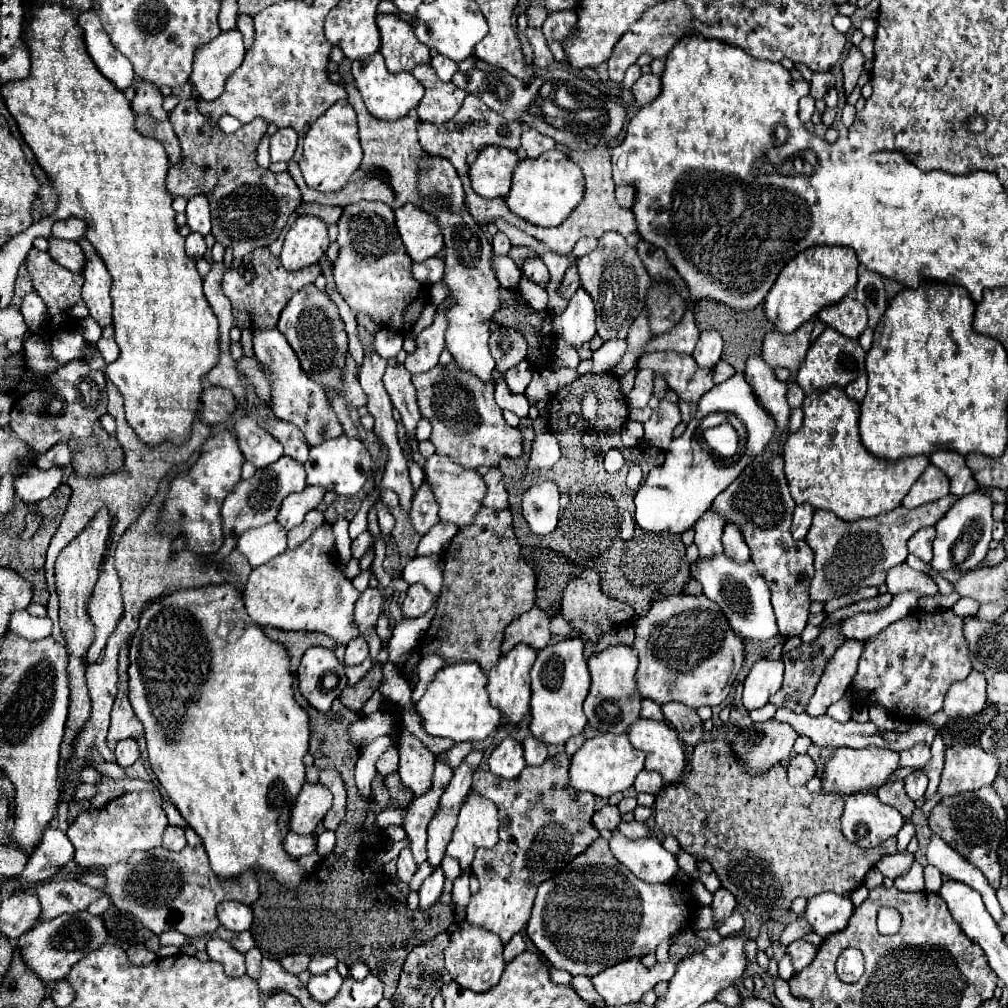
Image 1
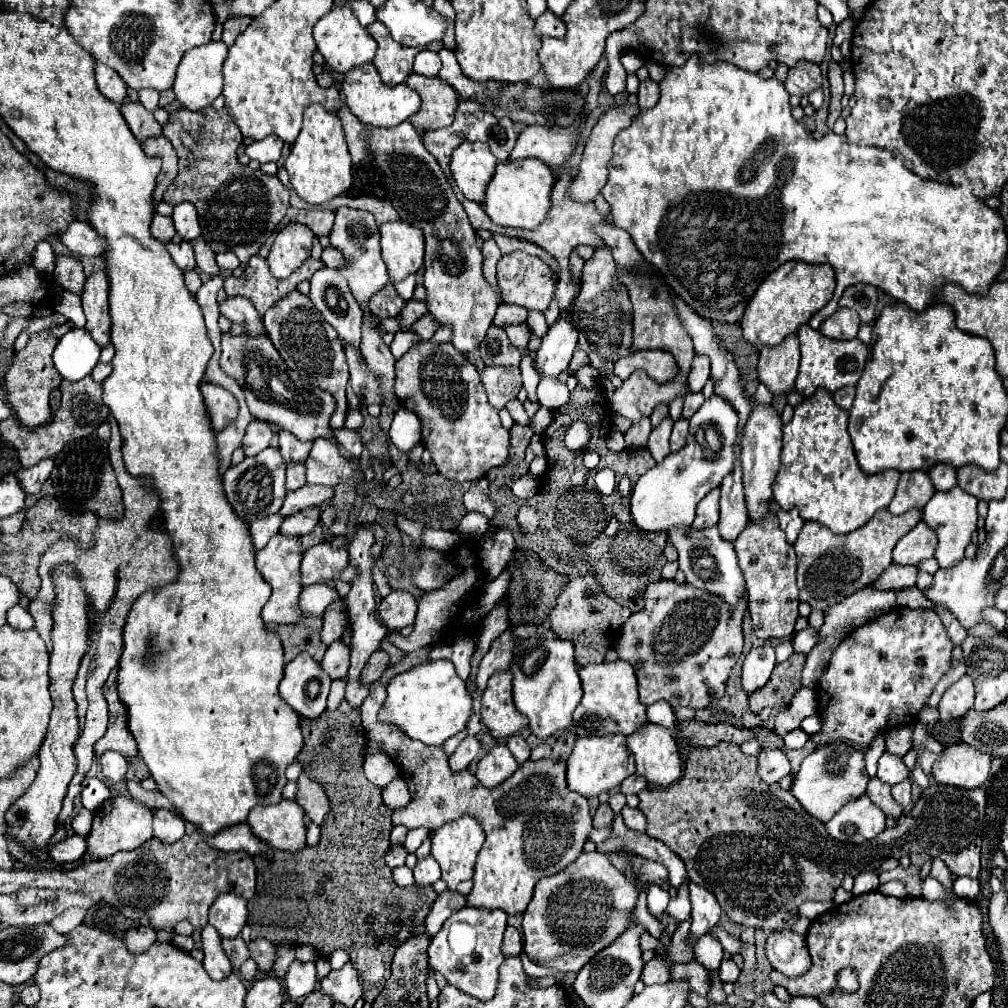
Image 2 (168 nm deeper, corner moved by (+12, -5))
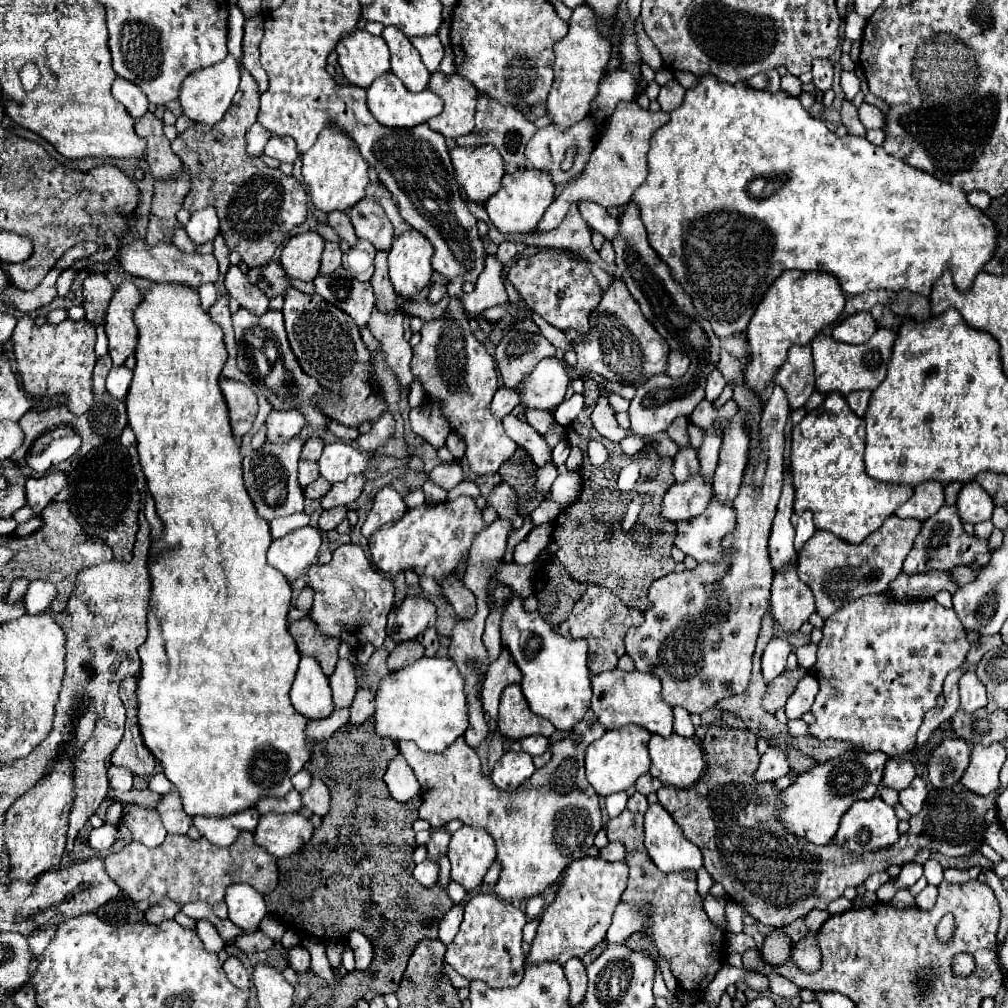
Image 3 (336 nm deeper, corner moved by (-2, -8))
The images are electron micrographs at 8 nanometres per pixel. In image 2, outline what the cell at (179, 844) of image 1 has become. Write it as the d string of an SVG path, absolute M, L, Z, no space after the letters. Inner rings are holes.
M156 810L154 812L154 836L160 838L162 842L176 842L184 836L184 820L172 814L170 810Z

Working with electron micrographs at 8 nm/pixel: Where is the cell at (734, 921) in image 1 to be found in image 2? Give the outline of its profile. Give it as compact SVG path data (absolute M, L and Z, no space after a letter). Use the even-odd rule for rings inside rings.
M704 934L696 940L694 944L694 958L710 972L718 972L720 968L720 962L722 962L722 946L720 942L710 936L710 934Z

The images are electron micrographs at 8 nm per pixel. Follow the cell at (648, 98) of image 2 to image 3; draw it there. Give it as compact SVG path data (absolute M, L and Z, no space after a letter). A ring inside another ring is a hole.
M668 81L662 89L660 89L660 95L658 95L658 103L662 107L662 111L670 113L674 109L678 109L684 101L684 87L678 83L678 81Z

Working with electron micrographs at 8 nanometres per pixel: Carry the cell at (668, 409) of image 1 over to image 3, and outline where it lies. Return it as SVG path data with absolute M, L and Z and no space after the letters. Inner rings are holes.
M690 445L680 447L680 451L676 453L676 457L672 461L674 461L672 473L674 473L676 481L686 481L690 475L694 475L694 473L700 471L698 457L696 457L696 449L690 447Z

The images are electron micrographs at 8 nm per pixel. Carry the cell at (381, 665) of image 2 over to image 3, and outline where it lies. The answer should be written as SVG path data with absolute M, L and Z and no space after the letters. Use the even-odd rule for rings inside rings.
M404 641L400 645L396 645L396 649L390 653L388 657L388 665L392 665L392 671L398 671L398 669L404 669L408 667L410 663L414 663L416 659L420 659L424 655L424 649L418 641Z

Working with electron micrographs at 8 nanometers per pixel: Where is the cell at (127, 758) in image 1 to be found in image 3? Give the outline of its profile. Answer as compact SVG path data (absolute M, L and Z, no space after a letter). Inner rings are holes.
M110 765L110 767L108 767L108 781L110 781L110 787L112 787L112 789L130 791L130 789L132 789L134 775L132 775L132 771L128 771L126 767L114 767L114 765Z

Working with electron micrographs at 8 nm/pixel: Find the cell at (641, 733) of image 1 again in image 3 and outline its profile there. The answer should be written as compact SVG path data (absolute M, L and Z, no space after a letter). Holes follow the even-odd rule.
M652 735L650 743L650 773L664 785L690 787L694 785L706 767L704 753L694 739L672 735L668 739Z

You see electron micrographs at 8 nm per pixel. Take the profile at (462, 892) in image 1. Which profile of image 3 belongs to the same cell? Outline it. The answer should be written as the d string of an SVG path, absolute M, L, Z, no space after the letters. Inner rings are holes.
M456 903L456 905L442 917L438 939L440 939L444 945L452 943L452 939L456 937L458 927L460 927L460 921L462 921L462 915L464 915L464 903Z

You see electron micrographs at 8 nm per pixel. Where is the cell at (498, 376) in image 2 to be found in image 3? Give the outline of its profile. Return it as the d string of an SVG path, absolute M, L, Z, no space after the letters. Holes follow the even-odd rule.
M500 387L498 393L494 395L494 401L492 401L492 411L498 415L498 417L504 417L508 413L512 413L512 409L520 403L518 399L518 391L516 389L508 389L508 387Z

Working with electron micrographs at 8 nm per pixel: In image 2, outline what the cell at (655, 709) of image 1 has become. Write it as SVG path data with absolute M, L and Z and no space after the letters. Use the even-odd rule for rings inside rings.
M664 700L648 706L648 720L652 724L662 724L668 730L674 730L676 728L676 718L674 718L672 706L668 702L664 702Z

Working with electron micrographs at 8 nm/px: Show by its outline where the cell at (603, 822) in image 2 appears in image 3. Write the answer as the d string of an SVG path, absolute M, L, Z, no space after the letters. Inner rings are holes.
M624 809L618 817L606 823L608 839L622 841L628 849L624 861L628 863L630 879L622 895L622 901L630 905L644 905L644 903L654 905L656 917L644 929L644 933L648 933L654 939L658 953L670 963L672 975L676 977L680 989L688 993L700 993L712 983L714 975L724 965L722 957L726 957L726 939L724 933L710 923L706 911L702 909L702 899L696 891L696 873L694 871L662 873L658 867L654 867L654 861L648 857L644 847L642 819L644 815Z

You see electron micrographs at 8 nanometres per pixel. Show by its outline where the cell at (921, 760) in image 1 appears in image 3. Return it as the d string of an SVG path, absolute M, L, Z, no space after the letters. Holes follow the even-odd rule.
M888 759L886 771L884 771L884 783L896 791L906 789L912 779L916 777L916 769L910 761L904 759Z

